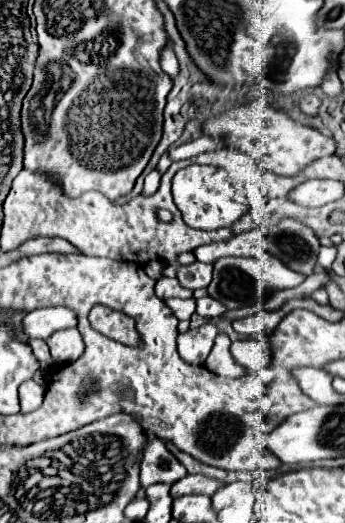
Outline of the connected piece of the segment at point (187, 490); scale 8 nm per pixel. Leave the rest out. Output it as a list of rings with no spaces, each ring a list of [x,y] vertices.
[[[188,475],[182,481],[176,481],[176,485],[172,485],[170,495],[172,497],[192,495],[192,493],[214,495],[222,485],[224,485],[224,481],[218,481],[218,479],[212,479],[212,477],[206,477],[206,475]]]

